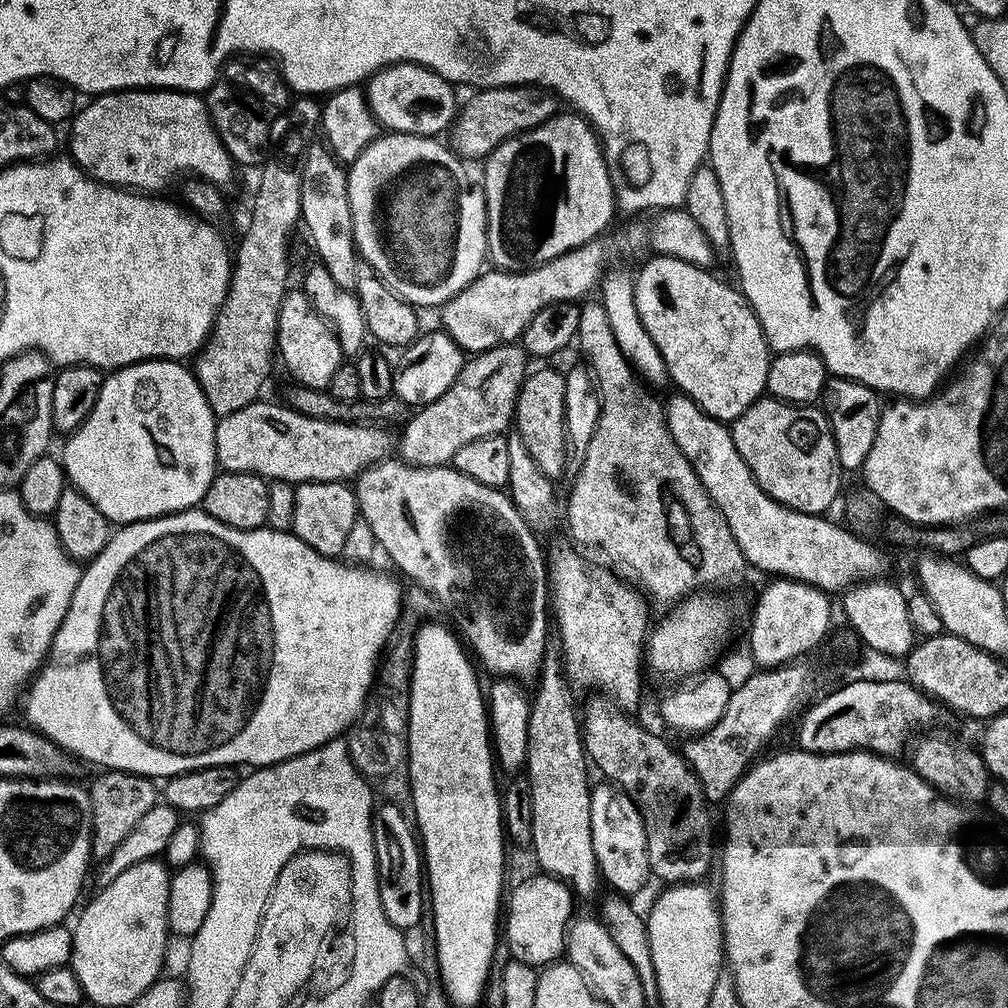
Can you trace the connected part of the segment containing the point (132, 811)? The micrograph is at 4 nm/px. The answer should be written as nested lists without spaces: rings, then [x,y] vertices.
[[[104,770],[90,784],[92,798],[92,855],[97,861],[103,861],[134,830],[134,825],[146,815],[158,802],[158,788],[147,776],[137,776],[134,772]]]

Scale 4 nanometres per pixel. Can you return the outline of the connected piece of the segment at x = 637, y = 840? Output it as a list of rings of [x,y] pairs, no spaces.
[[[601,782],[592,788],[592,841],[599,875],[608,879],[613,889],[619,893],[631,894],[650,880],[647,858],[647,834],[643,818],[635,801],[620,788],[608,782]]]

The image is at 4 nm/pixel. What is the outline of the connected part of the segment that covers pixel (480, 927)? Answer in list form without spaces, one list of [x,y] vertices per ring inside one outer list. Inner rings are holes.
[[[421,623],[416,629],[412,683],[406,701],[406,767],[412,783],[412,812],[426,865],[430,916],[432,912],[432,928],[436,931],[436,964],[440,967],[438,979],[453,1005],[480,1004],[498,937],[496,919],[502,916],[500,891],[506,887],[501,797],[498,790],[496,794],[496,776],[492,773],[494,749],[490,743],[486,696],[482,688],[480,692],[480,680],[468,661],[469,653],[461,637],[447,623],[428,623]]]

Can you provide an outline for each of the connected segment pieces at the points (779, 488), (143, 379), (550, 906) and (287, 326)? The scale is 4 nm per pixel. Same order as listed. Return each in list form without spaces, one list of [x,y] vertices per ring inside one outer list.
[[[761,398],[755,400],[738,419],[731,421],[730,431],[734,438],[734,446],[738,446],[738,454],[750,466],[758,486],[770,494],[778,503],[806,514],[819,516],[827,513],[828,507],[841,495],[840,492],[840,459],[834,442],[834,434],[828,425],[828,418],[816,406],[789,404],[787,400]]]
[[[142,360],[138,364],[127,364],[124,368],[115,369],[105,375],[104,385],[100,387],[98,398],[88,416],[76,428],[75,432],[67,437],[64,444],[62,463],[71,487],[77,488],[113,525],[123,526],[132,524],[136,520],[153,520],[156,516],[171,516],[173,512],[186,512],[195,509],[203,501],[206,490],[210,486],[213,476],[217,475],[216,462],[216,413],[210,410],[206,398],[202,394],[200,384],[191,371],[184,369],[183,363],[175,360]]]
[[[535,874],[528,881],[515,885],[511,889],[512,897],[506,900],[506,920],[508,916],[508,932],[506,939],[511,952],[511,959],[521,960],[523,964],[533,966],[547,966],[561,959],[565,951],[565,937],[569,929],[570,921],[573,919],[572,900],[574,893],[563,880],[556,876],[547,874]]]
[[[290,290],[282,298],[278,310],[278,326],[276,327],[276,347],[278,355],[284,359],[291,379],[307,388],[327,389],[330,378],[334,378],[334,370],[345,359],[344,352],[328,323],[323,320],[316,308],[308,300],[303,290]]]

